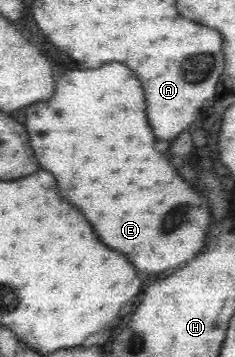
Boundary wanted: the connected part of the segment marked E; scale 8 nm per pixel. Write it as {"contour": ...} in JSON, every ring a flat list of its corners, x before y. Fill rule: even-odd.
{"contour":[[109,63,99,69,75,69,65,73,49,101,29,107,24,125,31,133,31,147,41,167,57,177,61,197,91,221,103,243,125,253,137,271,161,273,189,261,203,249,203,237,207,237,207,225,211,225,213,211,209,209,211,203,207,197,199,197,199,193,171,169,171,161,167,161,165,153,155,149,155,137,145,107,139,77,135,77,123,63],[173,211,175,229,167,227,167,219]]}

